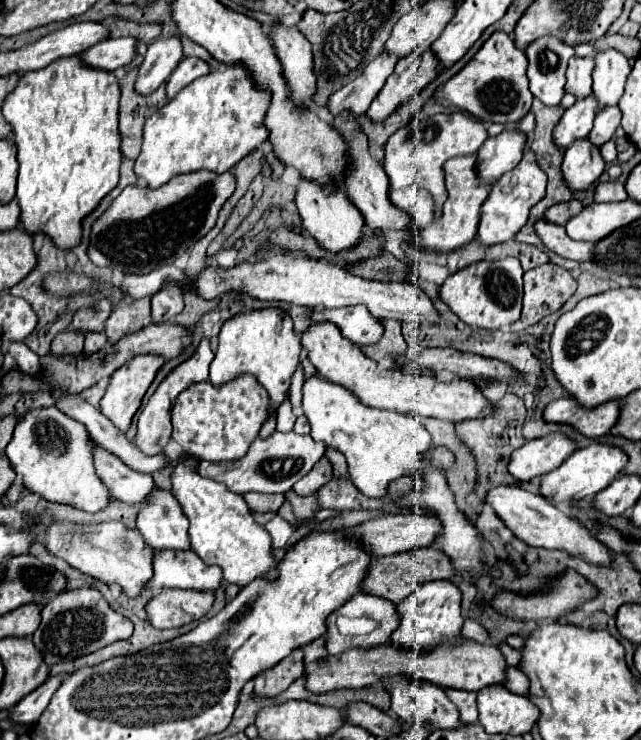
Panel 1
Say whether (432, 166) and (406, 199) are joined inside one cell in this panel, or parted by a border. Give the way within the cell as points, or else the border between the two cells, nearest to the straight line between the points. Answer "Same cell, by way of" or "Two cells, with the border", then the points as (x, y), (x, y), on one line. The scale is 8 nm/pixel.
Two cells, with the border (390, 190), (406, 189), (413, 185), (420, 186), (420, 188), (426, 189), (432, 194), (437, 206)

